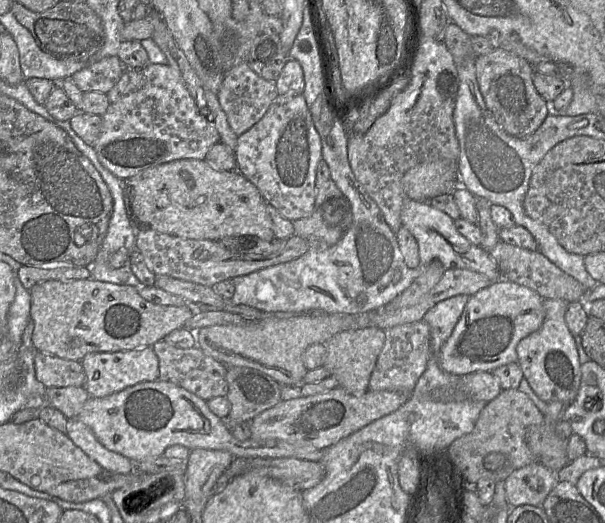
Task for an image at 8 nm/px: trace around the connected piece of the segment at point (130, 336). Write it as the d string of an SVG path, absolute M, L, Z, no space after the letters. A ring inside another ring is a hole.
M48 280L34 285L31 294L33 347L57 357L81 361L91 352L118 352L152 347L171 332L186 328L193 316L188 303L163 306L143 299L136 287L94 280Z

